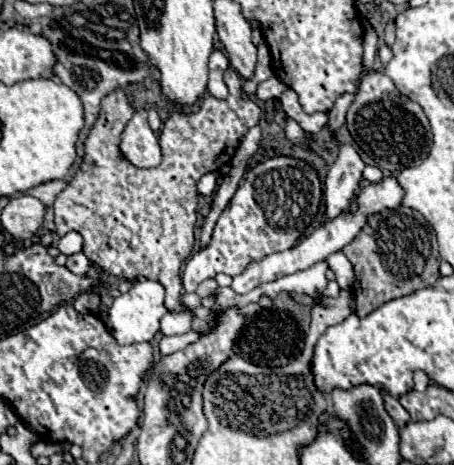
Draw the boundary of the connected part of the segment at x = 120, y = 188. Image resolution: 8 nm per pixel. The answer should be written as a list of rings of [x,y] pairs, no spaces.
[[[228,68],[224,72],[224,82],[228,88],[226,100],[218,100],[206,94],[198,112],[172,112],[168,116],[158,137],[164,158],[160,166],[150,170],[136,168],[122,156],[120,136],[128,120],[132,118],[132,108],[122,90],[108,94],[108,98],[104,98],[102,102],[102,110],[96,120],[96,126],[90,130],[88,140],[84,142],[84,150],[86,150],[84,162],[76,172],[74,180],[66,186],[66,190],[58,194],[54,202],[54,216],[56,216],[54,222],[56,222],[58,236],[62,236],[62,228],[76,230],[84,238],[82,252],[88,256],[88,260],[92,260],[112,276],[126,278],[126,280],[144,276],[148,280],[160,282],[166,290],[164,304],[168,310],[180,310],[180,294],[182,294],[180,266],[186,260],[186,256],[190,256],[194,246],[194,224],[196,224],[196,206],[198,206],[196,182],[206,172],[216,172],[222,164],[232,160],[248,128],[256,122],[256,118],[260,118],[258,104],[248,100],[248,96],[242,94],[240,74]]]

